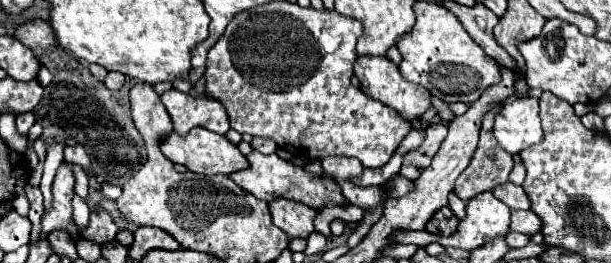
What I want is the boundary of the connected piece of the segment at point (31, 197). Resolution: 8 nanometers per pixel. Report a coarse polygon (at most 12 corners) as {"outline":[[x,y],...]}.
{"outline":[[26,184],[28,218],[34,224],[32,242],[40,236],[44,196],[38,186]]}

